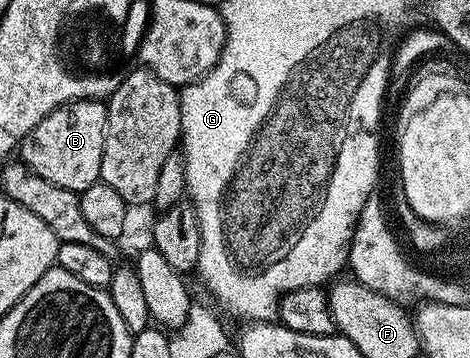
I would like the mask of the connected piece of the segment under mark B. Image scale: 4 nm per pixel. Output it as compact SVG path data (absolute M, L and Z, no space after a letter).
M84 101L71 109L56 111L23 140L23 162L27 163L38 177L55 187L83 193L101 182L106 111L105 108L95 107L92 103L95 102Z

